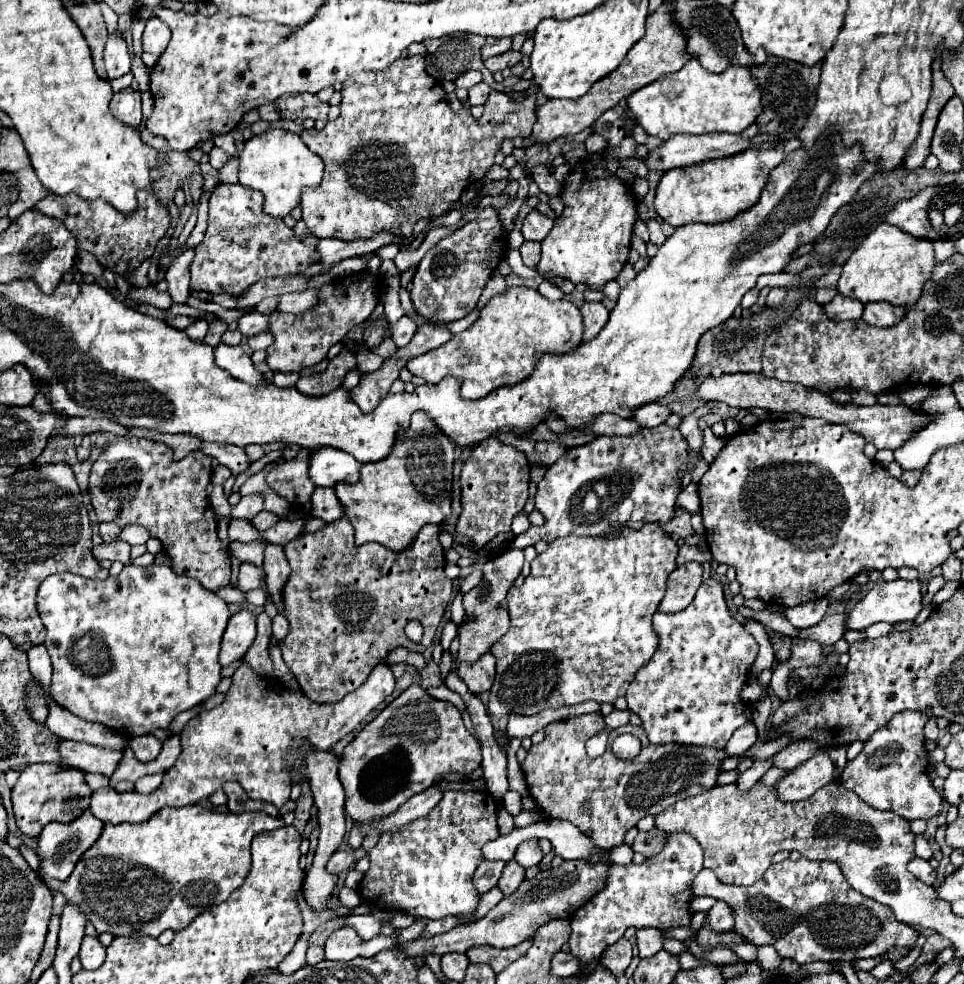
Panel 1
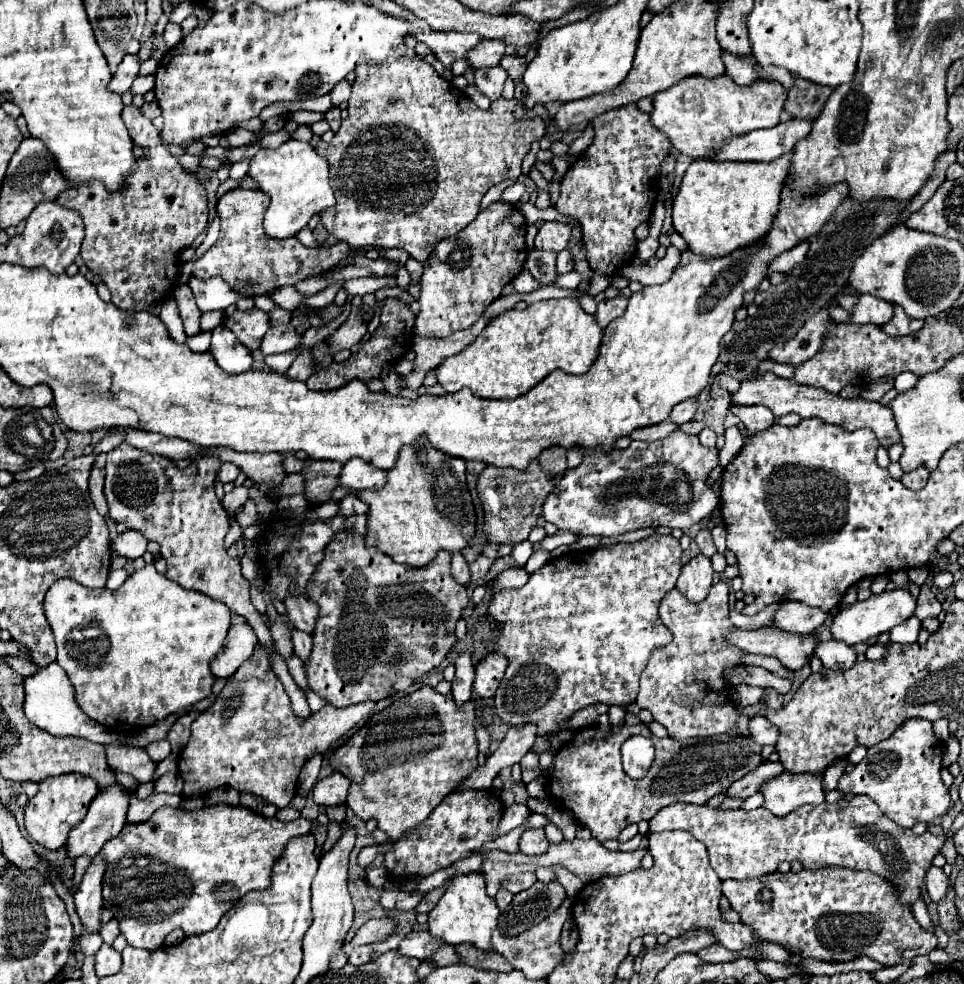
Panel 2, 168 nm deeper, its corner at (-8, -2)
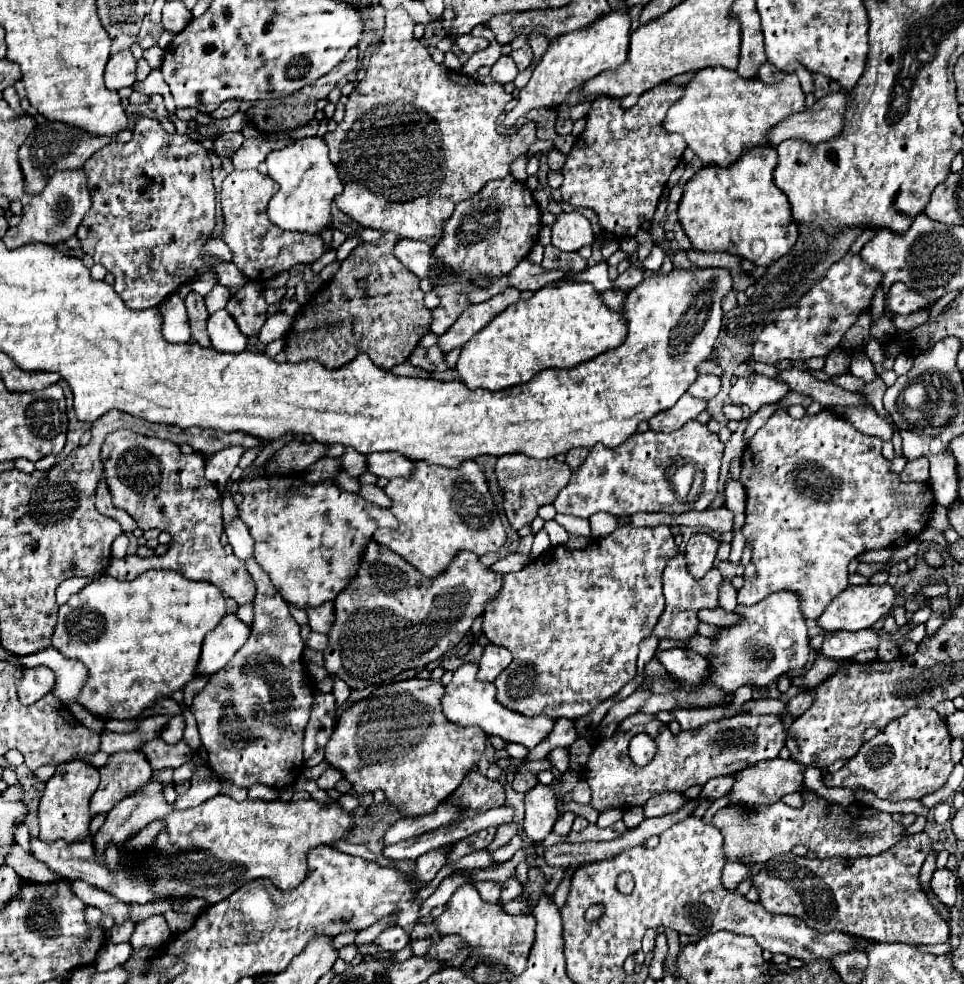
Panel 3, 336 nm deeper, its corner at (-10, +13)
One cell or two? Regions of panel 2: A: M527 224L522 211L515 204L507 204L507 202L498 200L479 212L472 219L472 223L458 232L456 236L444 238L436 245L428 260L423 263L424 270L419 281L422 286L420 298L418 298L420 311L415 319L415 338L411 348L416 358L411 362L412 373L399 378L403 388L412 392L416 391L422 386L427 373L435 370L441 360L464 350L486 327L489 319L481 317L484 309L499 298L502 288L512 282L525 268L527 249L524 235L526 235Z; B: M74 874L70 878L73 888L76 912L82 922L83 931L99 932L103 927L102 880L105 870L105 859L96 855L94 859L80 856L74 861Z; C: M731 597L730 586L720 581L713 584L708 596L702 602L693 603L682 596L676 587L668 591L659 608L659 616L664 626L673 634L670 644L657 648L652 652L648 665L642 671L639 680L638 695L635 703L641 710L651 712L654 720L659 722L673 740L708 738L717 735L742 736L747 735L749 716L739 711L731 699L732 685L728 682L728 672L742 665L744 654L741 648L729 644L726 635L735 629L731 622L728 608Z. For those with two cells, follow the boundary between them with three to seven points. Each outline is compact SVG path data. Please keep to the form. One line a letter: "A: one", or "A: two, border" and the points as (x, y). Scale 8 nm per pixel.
A: two, border (481, 317), (469, 327), (453, 331), (444, 337), (435, 337), (433, 335), (415, 336)
B: two, border (92, 859), (83, 873), (74, 894)
C: one

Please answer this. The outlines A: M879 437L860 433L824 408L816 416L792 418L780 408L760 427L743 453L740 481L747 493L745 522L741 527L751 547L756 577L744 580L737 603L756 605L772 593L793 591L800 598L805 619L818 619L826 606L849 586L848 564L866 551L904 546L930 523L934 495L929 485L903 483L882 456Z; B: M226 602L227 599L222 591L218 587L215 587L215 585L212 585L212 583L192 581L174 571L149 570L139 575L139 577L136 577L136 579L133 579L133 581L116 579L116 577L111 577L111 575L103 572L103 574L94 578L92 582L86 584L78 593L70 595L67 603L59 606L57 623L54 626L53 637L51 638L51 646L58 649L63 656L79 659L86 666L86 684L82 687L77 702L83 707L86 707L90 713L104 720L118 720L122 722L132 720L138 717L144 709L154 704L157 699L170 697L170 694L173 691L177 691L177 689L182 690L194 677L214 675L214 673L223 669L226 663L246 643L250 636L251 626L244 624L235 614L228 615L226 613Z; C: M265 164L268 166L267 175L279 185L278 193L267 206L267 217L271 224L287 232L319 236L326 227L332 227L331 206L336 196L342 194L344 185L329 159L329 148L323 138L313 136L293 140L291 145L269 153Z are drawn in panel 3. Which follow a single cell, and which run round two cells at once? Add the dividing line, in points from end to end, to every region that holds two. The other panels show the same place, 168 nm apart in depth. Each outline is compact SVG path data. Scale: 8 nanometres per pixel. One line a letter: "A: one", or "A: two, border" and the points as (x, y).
A: one
B: two, border (226, 613), (202, 640), (196, 666), (197, 676)
C: one

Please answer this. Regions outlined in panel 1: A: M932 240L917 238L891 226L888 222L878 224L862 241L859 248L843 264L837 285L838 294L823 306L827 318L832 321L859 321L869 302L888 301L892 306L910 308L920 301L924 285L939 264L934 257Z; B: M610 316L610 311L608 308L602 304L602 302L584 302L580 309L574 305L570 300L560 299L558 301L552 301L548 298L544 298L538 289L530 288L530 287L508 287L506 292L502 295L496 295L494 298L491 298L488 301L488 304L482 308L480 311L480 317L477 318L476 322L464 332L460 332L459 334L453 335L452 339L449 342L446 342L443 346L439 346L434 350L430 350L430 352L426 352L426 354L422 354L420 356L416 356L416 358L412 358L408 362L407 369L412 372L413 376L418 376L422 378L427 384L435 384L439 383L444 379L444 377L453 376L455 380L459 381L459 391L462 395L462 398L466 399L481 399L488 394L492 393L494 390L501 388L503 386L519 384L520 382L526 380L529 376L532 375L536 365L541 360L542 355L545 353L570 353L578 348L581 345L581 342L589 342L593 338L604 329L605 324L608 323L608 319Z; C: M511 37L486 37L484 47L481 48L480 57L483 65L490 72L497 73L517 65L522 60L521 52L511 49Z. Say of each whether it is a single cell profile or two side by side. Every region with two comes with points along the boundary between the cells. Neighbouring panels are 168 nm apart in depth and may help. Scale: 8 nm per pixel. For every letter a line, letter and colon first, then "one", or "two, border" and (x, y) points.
A: two, border (838, 293), (854, 297), (865, 304)
B: two, border (580, 309), (582, 325), (583, 340)
C: two, border (510, 49), (491, 55), (483, 61)

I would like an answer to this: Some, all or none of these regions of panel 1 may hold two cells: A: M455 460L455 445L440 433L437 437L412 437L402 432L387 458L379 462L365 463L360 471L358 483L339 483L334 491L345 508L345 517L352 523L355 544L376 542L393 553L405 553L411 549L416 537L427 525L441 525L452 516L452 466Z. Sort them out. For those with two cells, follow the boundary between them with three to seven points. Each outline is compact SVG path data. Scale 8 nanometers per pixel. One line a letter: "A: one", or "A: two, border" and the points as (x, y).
A: one

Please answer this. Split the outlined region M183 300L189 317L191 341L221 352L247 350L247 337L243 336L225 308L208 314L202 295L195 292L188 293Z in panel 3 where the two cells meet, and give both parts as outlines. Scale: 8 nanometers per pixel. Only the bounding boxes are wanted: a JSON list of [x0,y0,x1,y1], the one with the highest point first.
[[183,292,212,348],[206,308,247,353]]

